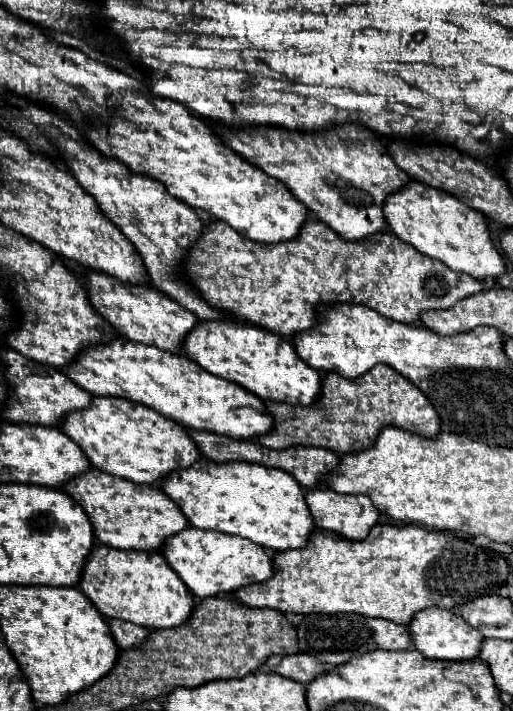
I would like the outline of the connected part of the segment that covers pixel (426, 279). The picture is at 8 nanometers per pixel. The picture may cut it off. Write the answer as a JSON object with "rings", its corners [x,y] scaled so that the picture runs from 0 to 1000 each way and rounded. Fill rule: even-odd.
{"rings":[[[600,307],[573,338],[542,343],[495,340],[464,329],[441,312],[413,309],[405,318],[398,318],[394,335],[370,346],[355,385],[378,397],[378,408],[386,408],[386,414],[394,414],[394,419],[402,419],[402,425],[409,425],[417,433],[448,442],[460,450],[480,450],[546,473],[573,473],[577,467],[612,459],[616,428],[710,428],[760,450],[803,456],[815,450],[823,436],[865,436],[885,430],[893,422],[943,408],[943,402],[920,388],[885,383],[869,371],[819,357],[807,352],[807,346],[784,340],[764,326],[737,326],[721,335],[706,335],[706,340],[674,340],[620,307]]]}

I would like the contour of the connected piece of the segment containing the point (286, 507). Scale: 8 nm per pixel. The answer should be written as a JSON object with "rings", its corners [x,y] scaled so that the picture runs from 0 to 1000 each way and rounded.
{"rings":[[[394,644],[378,655],[316,672],[312,686],[343,706],[378,743],[460,751],[526,774],[550,776],[585,771],[612,745],[593,692],[554,661],[480,650],[409,650]]]}

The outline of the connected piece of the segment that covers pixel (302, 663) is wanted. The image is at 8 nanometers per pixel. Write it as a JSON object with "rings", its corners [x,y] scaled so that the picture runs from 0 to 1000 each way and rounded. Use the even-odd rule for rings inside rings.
{"rings":[[[561,920],[561,923],[546,923],[546,931],[530,942],[554,954],[577,956],[585,962],[600,962],[620,948],[632,948],[632,934],[600,920]]]}

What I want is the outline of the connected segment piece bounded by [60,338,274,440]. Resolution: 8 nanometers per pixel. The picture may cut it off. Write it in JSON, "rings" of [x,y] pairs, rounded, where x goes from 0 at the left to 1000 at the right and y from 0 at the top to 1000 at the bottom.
{"rings":[[[226,475],[199,487],[175,487],[144,515],[121,515],[117,520],[183,557],[230,557],[273,565],[359,602],[483,619],[519,610],[534,596],[534,588],[519,579],[503,557],[448,534],[394,520],[359,498],[324,498],[320,492],[304,492],[304,487],[277,487]]]}

